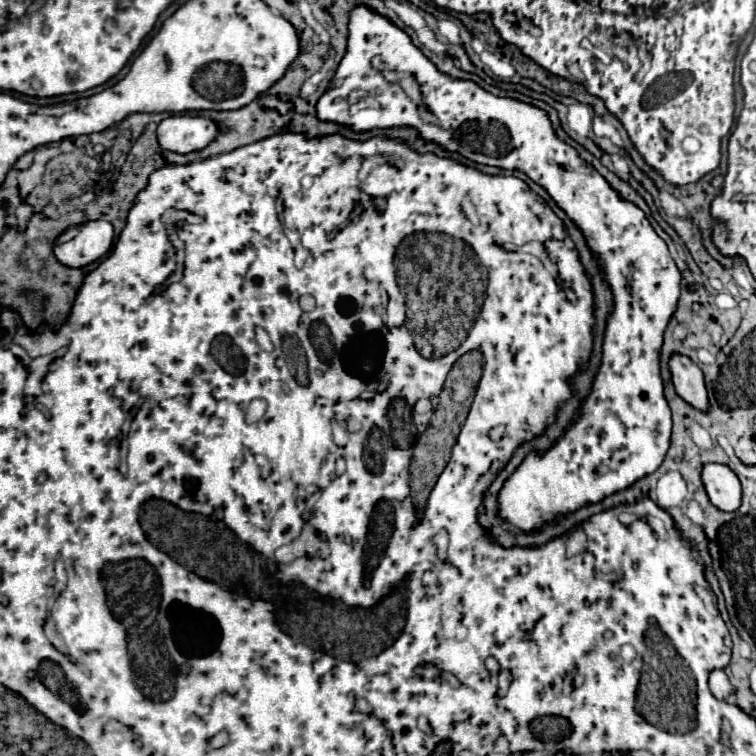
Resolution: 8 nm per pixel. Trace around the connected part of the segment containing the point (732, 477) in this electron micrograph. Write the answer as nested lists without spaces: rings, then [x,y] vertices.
[[[707,464],[703,468],[703,484],[711,502],[725,512],[735,512],[741,506],[739,476],[725,464]]]

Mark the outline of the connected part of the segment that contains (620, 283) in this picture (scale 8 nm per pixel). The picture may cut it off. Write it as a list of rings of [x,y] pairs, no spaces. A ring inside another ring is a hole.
[[[365,4],[353,6],[349,12],[347,52],[337,68],[335,78],[331,80],[329,92],[325,92],[325,96],[317,104],[317,116],[321,120],[347,124],[355,132],[373,128],[391,128],[391,126],[415,126],[425,140],[433,140],[439,146],[451,146],[451,152],[459,152],[461,156],[477,164],[489,164],[525,172],[533,182],[541,184],[551,194],[551,198],[567,212],[567,216],[583,230],[589,248],[603,264],[605,278],[613,288],[615,308],[607,320],[603,362],[595,376],[593,390],[581,408],[581,416],[569,426],[565,436],[543,456],[529,454],[525,462],[515,470],[515,474],[505,482],[505,486],[499,492],[499,518],[523,532],[531,532],[541,528],[545,522],[551,522],[555,516],[573,512],[581,508],[585,502],[599,502],[601,498],[625,490],[635,480],[655,472],[667,454],[671,436],[671,410],[663,392],[659,350],[663,346],[665,328],[673,312],[677,310],[681,294],[681,272],[673,262],[665,240],[653,230],[645,212],[633,202],[623,200],[619,192],[613,190],[609,182],[577,154],[573,146],[569,146],[555,134],[553,124],[545,110],[515,98],[495,96],[471,80],[457,80],[439,72],[437,66],[411,42],[409,34],[405,34],[389,18],[381,16],[379,12],[375,12]],[[373,60],[383,60],[383,64],[375,66]],[[383,70],[413,72],[421,86],[427,108],[437,118],[437,122],[435,124],[425,122],[419,116],[417,104],[405,94],[405,90],[387,82]],[[355,90],[367,92],[371,98],[379,102],[379,108],[367,108],[351,114],[349,94]]]

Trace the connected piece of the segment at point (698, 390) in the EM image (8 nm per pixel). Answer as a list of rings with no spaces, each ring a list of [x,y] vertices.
[[[673,356],[669,360],[669,368],[677,394],[693,408],[707,412],[709,396],[707,396],[707,386],[701,368],[695,362],[691,362],[687,356]]]

